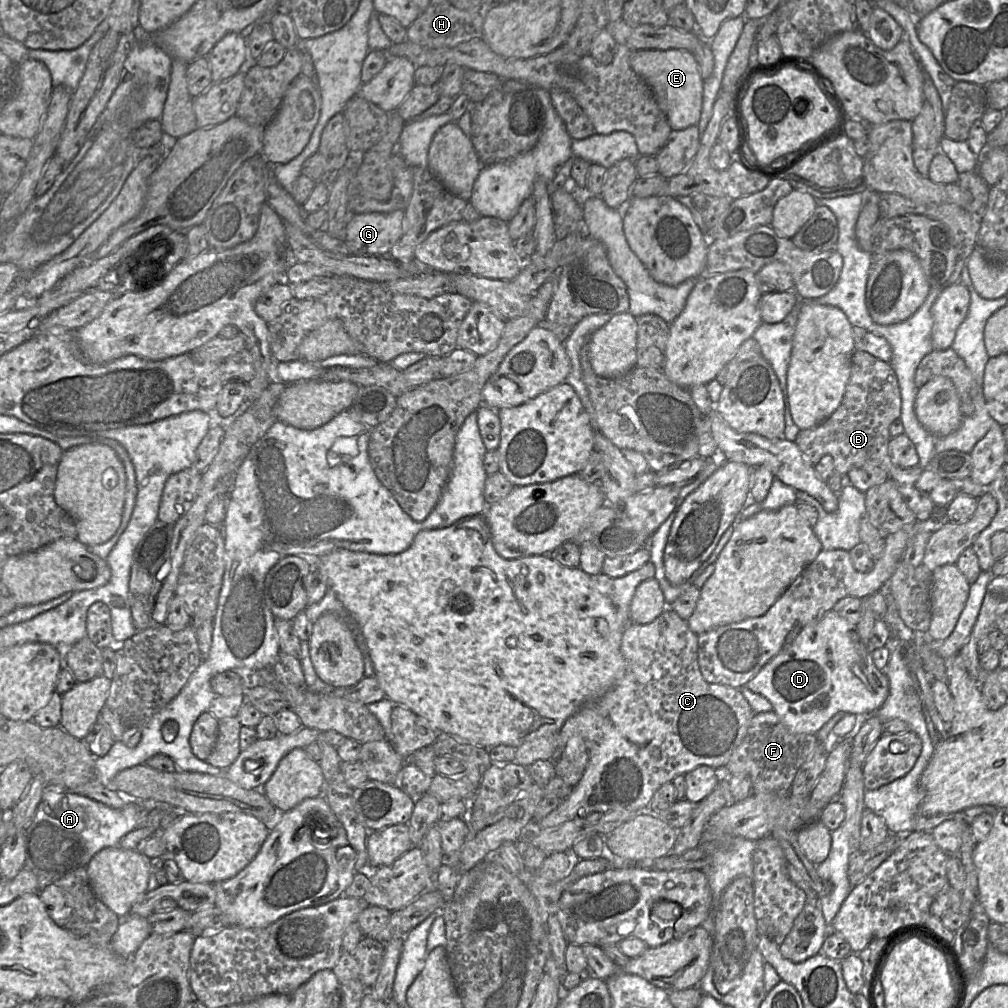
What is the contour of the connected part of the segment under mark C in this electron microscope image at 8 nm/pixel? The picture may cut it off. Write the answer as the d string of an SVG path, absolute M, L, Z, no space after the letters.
M650 561L621 577L610 577L602 572L591 575L598 591L614 605L619 625L625 628L620 647L625 662L624 673L606 694L584 704L564 722L558 733L559 750L571 737L581 736L586 743L589 761L569 796L547 816L532 823L529 829L558 827L594 812L608 813L620 809L637 813L651 811L648 806L663 784L701 765L714 769L725 768L733 751L746 735L755 712L739 689L709 683L704 679L698 664L698 635L689 628L686 620L666 608L649 624L632 622L630 604L635 590L641 582L654 575L655 566Z

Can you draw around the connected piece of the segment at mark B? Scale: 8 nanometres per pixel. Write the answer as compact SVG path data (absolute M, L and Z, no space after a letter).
M855 351L851 358L851 374L841 404L820 425L801 430L794 443L811 465L823 456L833 458L835 472L842 477L863 465L878 465L895 481L905 503L917 520L925 521L936 513L934 502L918 488L917 482L923 469L919 466L900 468L891 461L888 444L891 440L889 427L901 414L901 394L898 380L890 363L885 363L865 351Z

